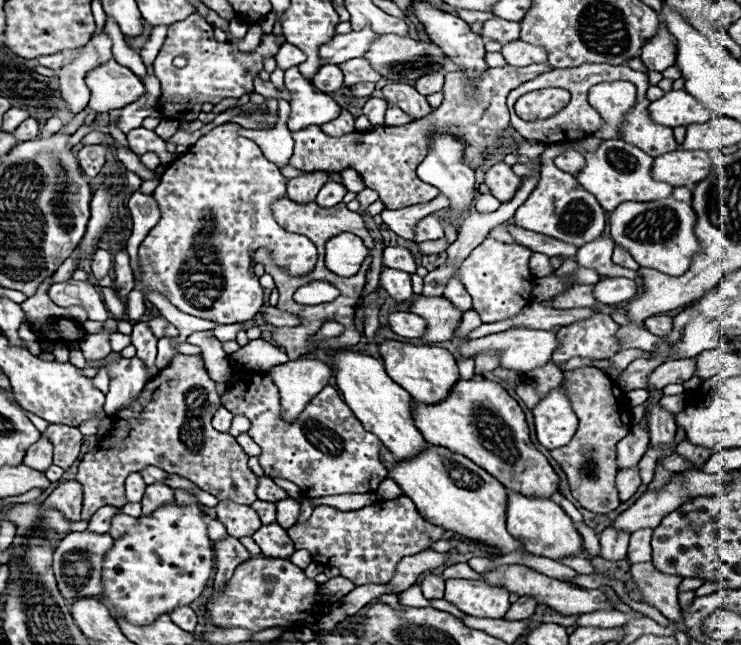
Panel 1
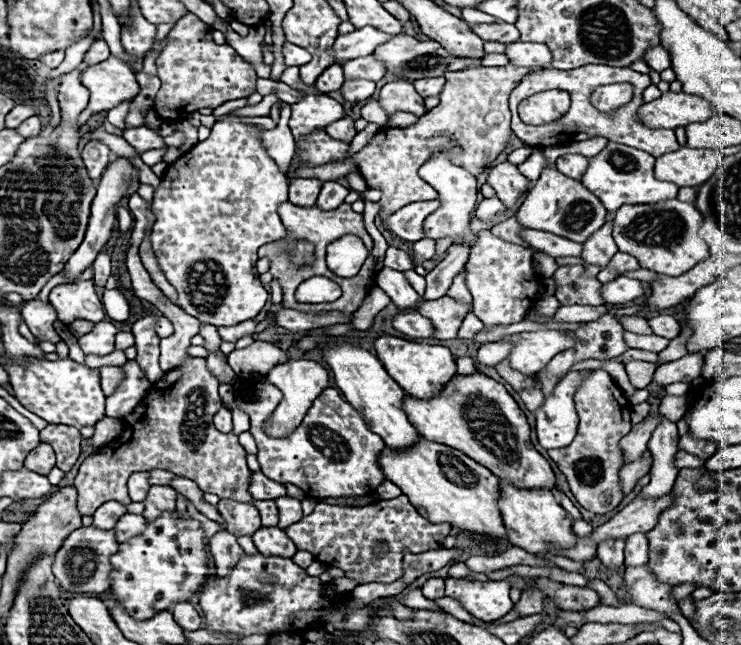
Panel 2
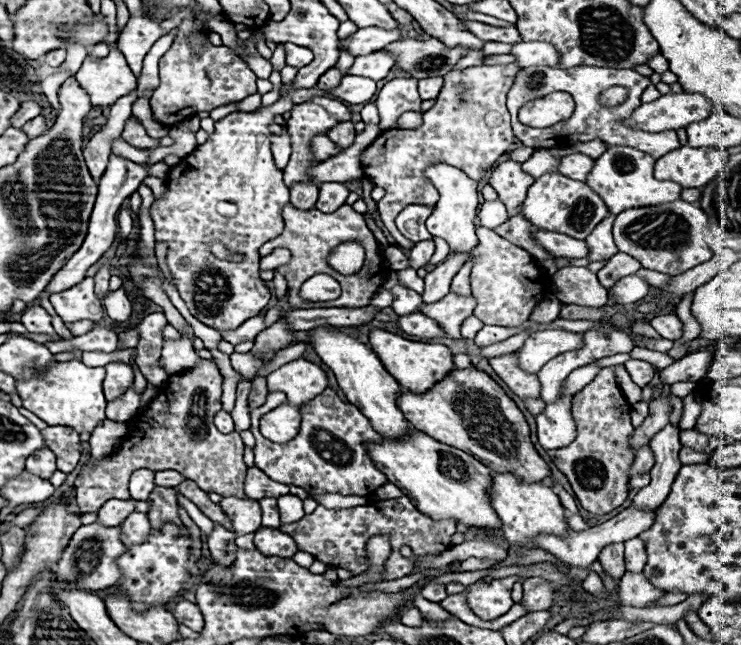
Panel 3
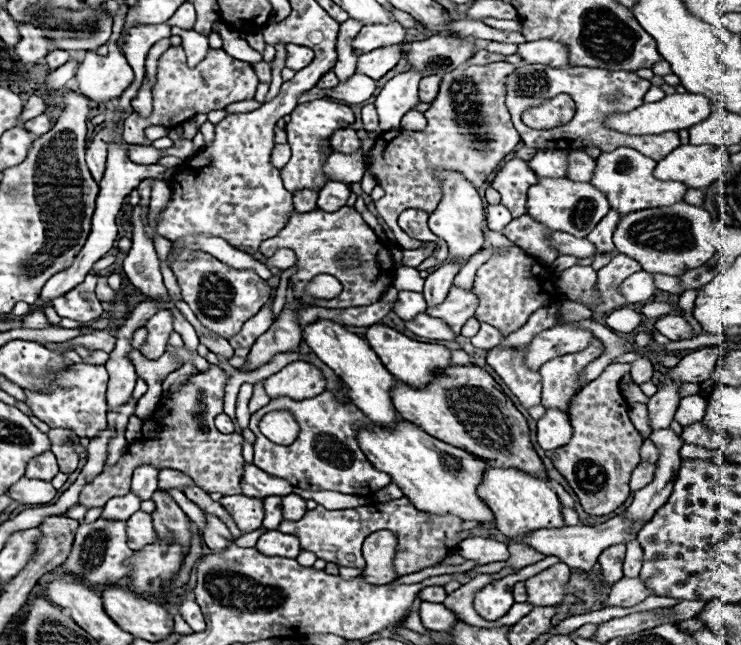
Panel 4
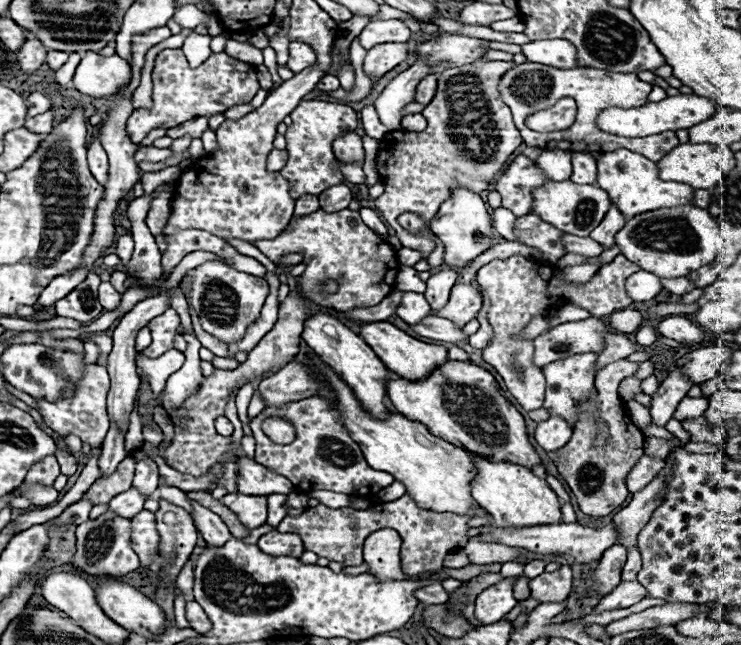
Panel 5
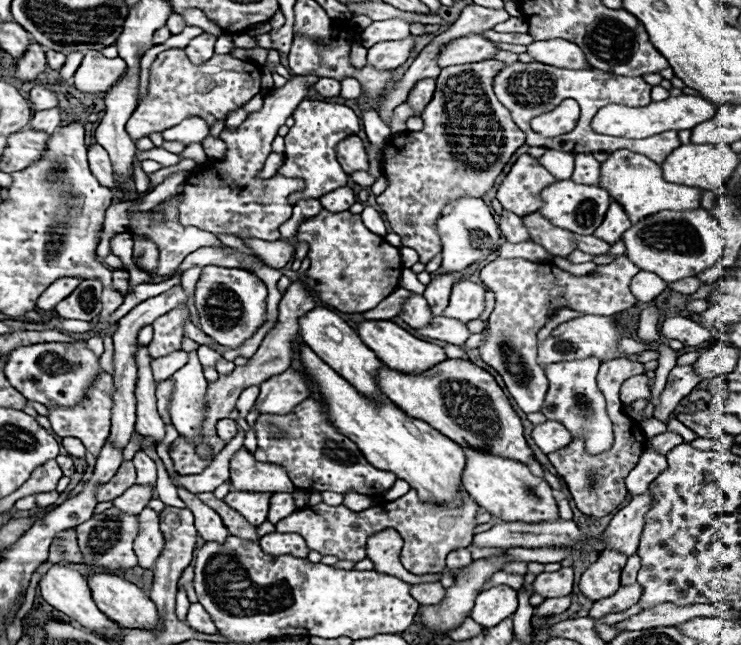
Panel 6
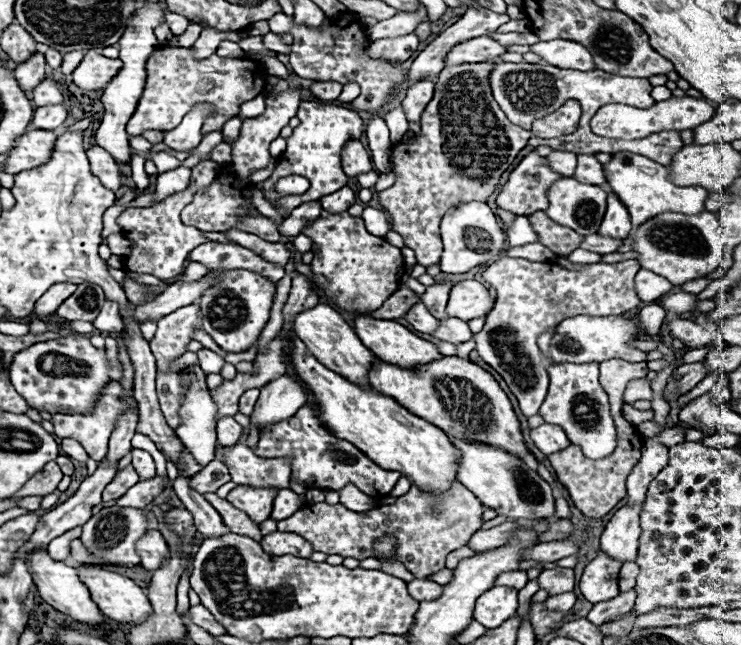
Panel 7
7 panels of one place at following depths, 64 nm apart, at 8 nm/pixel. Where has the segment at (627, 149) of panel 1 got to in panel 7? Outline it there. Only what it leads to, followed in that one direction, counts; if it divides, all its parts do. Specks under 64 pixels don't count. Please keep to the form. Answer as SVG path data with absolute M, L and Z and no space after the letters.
M618 152L612 156L612 162L604 166L606 180L612 186L614 194L624 202L624 206L630 212L632 226L638 228L646 220L664 214L664 212L680 212L680 214L700 214L704 212L704 202L708 198L708 190L700 186L676 186L668 174L670 170L666 166L660 166L644 156L630 154L630 152Z

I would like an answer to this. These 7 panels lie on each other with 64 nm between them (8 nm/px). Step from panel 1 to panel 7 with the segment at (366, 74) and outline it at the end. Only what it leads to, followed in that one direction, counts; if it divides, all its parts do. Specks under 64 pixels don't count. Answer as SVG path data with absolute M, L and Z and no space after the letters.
M404 34L396 38L380 38L372 42L372 58L388 58L388 62L404 62L418 46L418 36Z

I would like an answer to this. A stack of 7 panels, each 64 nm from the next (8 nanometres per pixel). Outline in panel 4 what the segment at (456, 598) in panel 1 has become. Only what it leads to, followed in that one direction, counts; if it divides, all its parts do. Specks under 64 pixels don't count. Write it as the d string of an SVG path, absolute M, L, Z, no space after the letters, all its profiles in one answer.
M546 556L543 560L526 566L516 573L502 578L502 580L496 580L496 582L488 584L488 586L476 593L473 601L474 609L484 620L490 622L502 618L504 612L508 612L512 608L512 604L514 604L512 586L516 582L526 581L528 578L559 562L561 560L556 556Z

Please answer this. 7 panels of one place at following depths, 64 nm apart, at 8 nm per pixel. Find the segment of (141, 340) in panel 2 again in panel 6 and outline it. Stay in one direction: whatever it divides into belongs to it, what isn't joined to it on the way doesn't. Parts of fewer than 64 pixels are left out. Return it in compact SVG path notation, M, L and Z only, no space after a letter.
M176 308L176 310L160 316L154 322L154 340L150 342L152 358L162 358L162 356L168 356L182 348L184 326L188 320L192 320L190 308L182 308L182 310Z

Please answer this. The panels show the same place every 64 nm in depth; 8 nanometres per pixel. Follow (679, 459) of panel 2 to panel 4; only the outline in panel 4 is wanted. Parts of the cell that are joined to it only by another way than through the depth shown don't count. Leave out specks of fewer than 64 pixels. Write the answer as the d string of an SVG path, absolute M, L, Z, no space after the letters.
M684 444L680 450L680 456L684 458L712 458L714 452L708 448L700 448L700 446L692 446L692 444Z

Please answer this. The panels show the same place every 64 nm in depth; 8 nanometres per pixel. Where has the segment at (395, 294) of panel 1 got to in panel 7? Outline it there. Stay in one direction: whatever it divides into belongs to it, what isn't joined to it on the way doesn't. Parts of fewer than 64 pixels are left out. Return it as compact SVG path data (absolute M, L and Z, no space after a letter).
M418 302L416 306L412 306L412 310L406 314L406 320L420 332L424 334L432 334L438 330L440 320L432 318L432 314L426 310L426 306L422 302Z

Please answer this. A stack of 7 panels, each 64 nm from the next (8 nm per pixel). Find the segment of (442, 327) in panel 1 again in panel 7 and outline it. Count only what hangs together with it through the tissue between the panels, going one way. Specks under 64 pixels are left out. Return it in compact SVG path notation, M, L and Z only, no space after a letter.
M464 280L452 286L450 290L450 302L448 302L448 314L460 320L472 320L486 316L494 306L494 300L490 298L488 290L476 282L476 280Z

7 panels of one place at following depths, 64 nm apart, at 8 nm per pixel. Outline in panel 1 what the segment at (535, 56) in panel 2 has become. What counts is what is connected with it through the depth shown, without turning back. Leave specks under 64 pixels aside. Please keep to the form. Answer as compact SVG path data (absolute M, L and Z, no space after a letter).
M520 40L504 44L502 54L504 54L506 62L516 66L516 68L530 66L530 64L540 64L540 62L546 64L548 62L548 54L546 54L546 50L542 46L532 46L532 44L520 42Z

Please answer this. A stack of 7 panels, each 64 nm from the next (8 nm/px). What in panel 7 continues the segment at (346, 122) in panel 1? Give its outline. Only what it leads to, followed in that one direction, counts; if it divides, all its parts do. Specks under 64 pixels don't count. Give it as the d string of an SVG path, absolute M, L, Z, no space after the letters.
M360 140L348 142L348 146L344 146L344 150L342 150L342 168L344 168L348 178L356 178L360 174L366 174L366 172L374 170L372 160L368 156L368 150L362 146Z

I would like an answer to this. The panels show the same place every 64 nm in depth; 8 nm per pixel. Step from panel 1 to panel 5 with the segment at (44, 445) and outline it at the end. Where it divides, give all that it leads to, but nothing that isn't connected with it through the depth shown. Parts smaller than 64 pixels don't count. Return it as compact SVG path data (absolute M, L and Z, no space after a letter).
M44 458L42 462L38 462L36 466L32 466L32 470L28 472L24 484L40 484L40 486L52 486L54 480L60 476L60 468L56 458Z

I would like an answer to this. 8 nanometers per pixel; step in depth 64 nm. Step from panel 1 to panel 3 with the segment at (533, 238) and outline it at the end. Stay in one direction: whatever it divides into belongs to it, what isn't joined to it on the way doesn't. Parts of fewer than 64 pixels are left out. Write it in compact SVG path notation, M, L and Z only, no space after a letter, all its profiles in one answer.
M538 230L536 240L554 258L586 258L588 252L590 252L590 248L588 248L588 244L584 240L576 240L576 238L570 238L566 234L560 234L560 232Z

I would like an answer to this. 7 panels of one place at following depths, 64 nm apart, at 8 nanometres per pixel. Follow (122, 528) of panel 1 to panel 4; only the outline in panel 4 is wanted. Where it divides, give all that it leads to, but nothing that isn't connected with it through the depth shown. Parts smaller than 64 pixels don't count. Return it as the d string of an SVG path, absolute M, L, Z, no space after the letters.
M136 512L128 520L128 546L132 550L142 550L144 546L156 542L156 532L152 526L152 516L148 512Z

